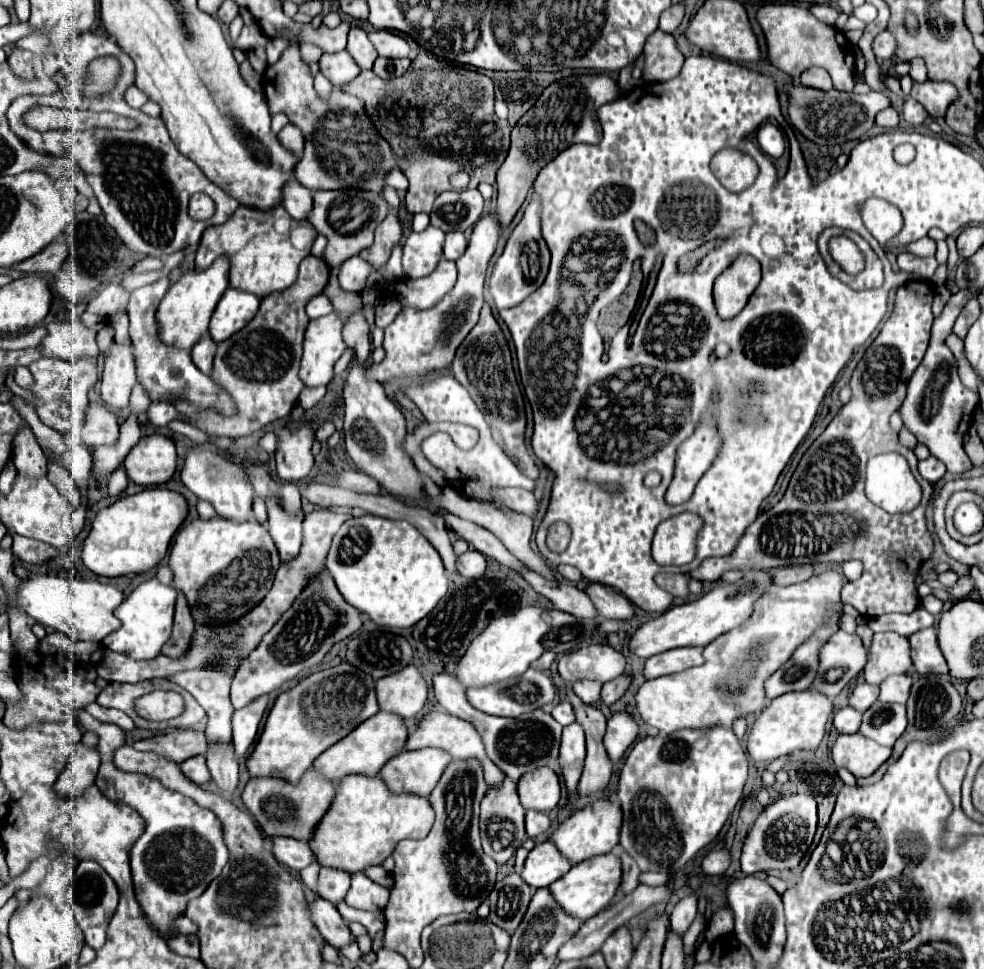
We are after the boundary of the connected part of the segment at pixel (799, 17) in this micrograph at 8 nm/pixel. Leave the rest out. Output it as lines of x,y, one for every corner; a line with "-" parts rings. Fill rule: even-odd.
767,3
761,5
757,11
757,23
761,25
767,41
767,59
777,69
785,71
791,77
799,77
805,69
823,67
829,71
833,79
833,87
837,91
851,91
855,81
855,55
851,43
841,35
841,31
831,25
821,23
815,15
799,5
793,3

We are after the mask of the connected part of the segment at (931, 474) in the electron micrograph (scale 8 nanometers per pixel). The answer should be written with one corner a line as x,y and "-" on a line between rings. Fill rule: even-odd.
929,455
929,457
923,459
923,461
919,461
919,473
921,473
921,477
925,477
925,479
931,481
931,483
937,483
937,481
945,475
945,471
947,471
945,463
939,461
939,459
933,457
933,455

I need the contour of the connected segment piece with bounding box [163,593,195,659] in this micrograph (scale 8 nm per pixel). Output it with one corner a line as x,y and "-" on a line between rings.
179,593
179,595
177,595
177,605
175,605
173,635
171,635
171,639
165,643
163,655
171,657
171,659
179,659
181,655
185,655
185,653
189,651
189,645
191,645
193,629
195,629
195,623
193,623
193,619
191,619
187,601
185,601
183,593

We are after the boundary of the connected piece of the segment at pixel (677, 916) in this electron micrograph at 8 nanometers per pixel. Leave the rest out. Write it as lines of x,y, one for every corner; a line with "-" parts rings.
691,893
687,897
683,897
671,911
671,929
679,931
679,935
683,935
687,931
687,927
693,923
697,913
697,895

